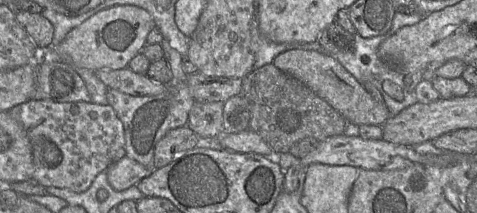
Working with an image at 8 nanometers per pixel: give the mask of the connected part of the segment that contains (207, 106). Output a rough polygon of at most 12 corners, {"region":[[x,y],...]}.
{"region":[[195,102],[187,126],[199,137],[222,134],[223,102]]}

